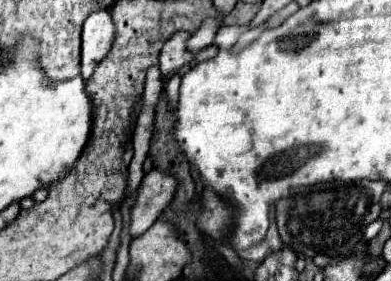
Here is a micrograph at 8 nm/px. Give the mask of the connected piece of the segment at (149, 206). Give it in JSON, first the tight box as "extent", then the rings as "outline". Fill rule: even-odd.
{"extent":[128,170,176,238],"outline":[[[152,170],[144,176],[136,202],[130,210],[130,226],[128,234],[130,238],[142,236],[150,228],[150,224],[158,218],[158,214],[170,204],[176,190],[176,180],[172,176],[166,176],[158,170]]]}

